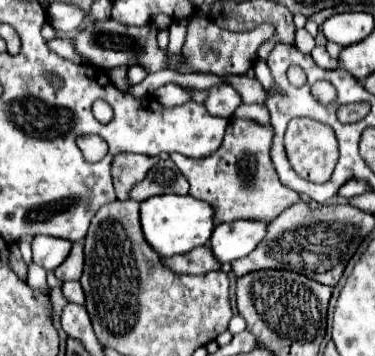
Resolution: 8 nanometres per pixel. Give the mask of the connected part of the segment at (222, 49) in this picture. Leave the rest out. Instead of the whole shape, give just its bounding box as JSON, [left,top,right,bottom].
[182,18,274,76]

